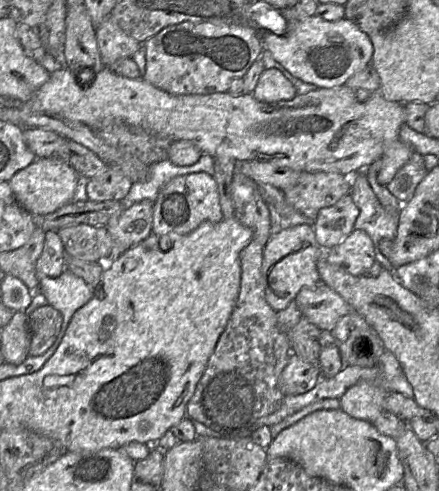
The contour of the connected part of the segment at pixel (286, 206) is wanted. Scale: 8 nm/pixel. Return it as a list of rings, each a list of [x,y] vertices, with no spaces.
[[[257,182],[261,196],[270,213],[271,233],[277,233],[300,224],[314,224],[314,220],[301,214],[286,200],[284,192],[267,183]]]

